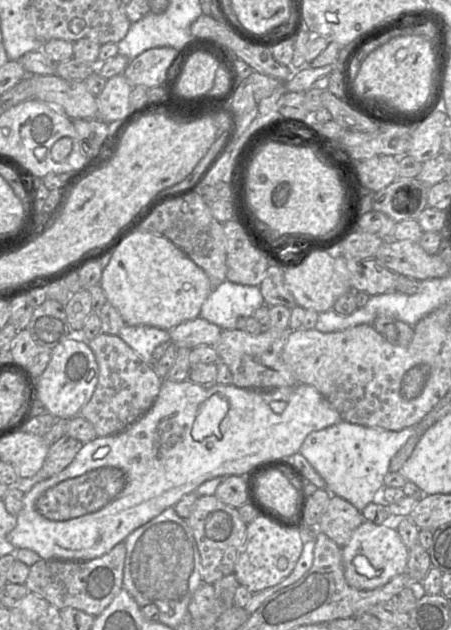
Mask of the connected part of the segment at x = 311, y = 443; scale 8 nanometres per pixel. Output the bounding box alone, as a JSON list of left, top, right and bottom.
[299,420,415,511]

